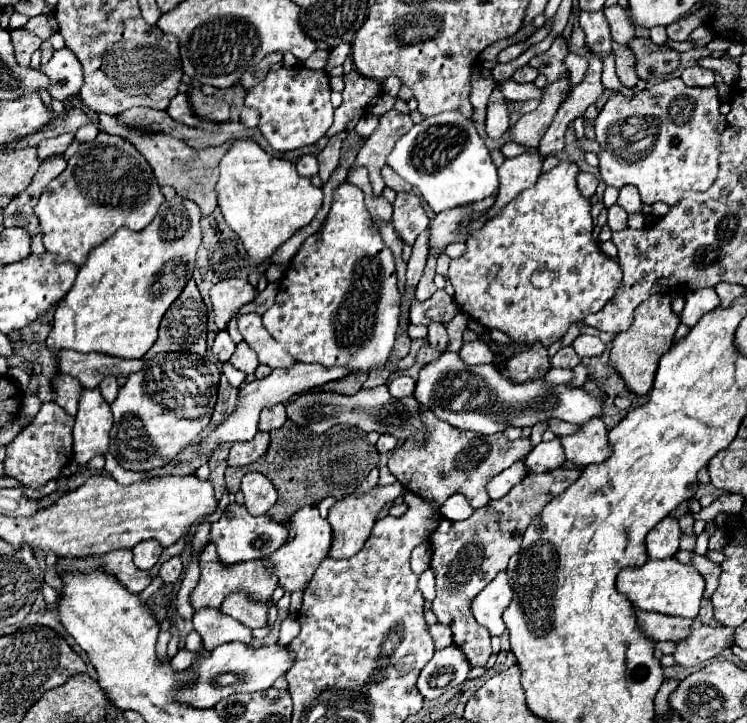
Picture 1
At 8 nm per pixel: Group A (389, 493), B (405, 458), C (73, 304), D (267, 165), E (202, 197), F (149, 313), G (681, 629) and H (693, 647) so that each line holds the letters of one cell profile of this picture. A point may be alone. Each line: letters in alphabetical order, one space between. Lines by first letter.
A
B
C F
D
E
G
H

